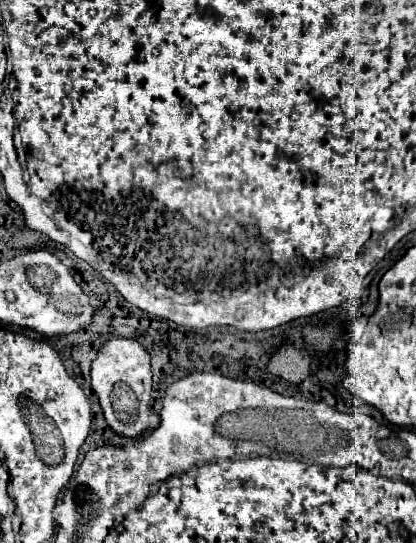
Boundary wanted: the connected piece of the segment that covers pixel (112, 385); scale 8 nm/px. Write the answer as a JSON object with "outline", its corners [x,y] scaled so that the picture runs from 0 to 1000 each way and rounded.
{"outline":[[[272,619],[233,648],[233,659],[219,667],[219,715],[238,733],[248,766],[257,781],[296,803],[334,803],[353,788],[377,785],[377,766],[363,766],[358,733],[363,733],[363,659],[353,645],[320,622]]]}

